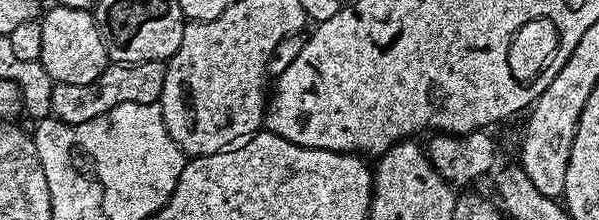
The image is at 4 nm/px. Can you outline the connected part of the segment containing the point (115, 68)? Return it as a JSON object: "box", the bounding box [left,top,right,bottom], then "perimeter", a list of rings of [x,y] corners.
{"box":[51,60,166,124],"perimeter":[[[164,60],[135,62],[134,64],[110,62],[106,64],[103,74],[99,74],[99,78],[95,78],[95,82],[54,83],[51,90],[52,119],[62,120],[65,124],[78,124],[79,122],[91,122],[91,118],[99,118],[99,114],[107,114],[107,110],[111,110],[123,102],[156,104],[163,94],[165,66],[166,61]]]}

